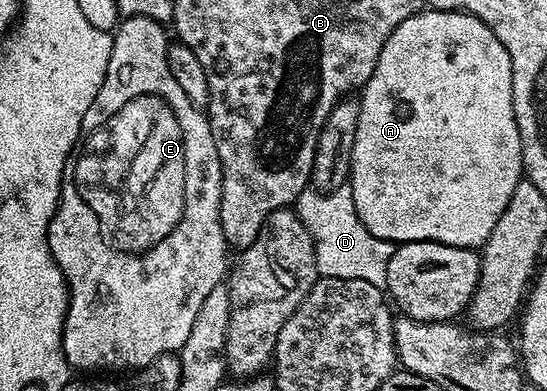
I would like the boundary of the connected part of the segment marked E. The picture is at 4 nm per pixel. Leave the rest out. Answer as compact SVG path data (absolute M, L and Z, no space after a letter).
M130 17L117 26L112 35L110 65L106 69L102 89L98 97L94 97L94 105L86 109L86 117L82 117L80 136L76 138L76 144L64 166L64 176L60 182L60 204L56 206L56 212L50 221L50 251L68 283L68 312L64 318L62 349L69 367L81 367L84 370L81 372L84 373L99 372L96 371L99 367L139 369L150 365L158 357L179 352L180 347L186 345L186 337L190 337L190 329L194 329L194 317L198 317L202 301L206 301L206 296L210 294L210 289L214 289L214 285L225 282L226 272L230 267L230 248L224 239L220 220L222 165L218 161L218 149L214 145L207 114L201 108L195 107L190 97L186 97L186 93L182 93L178 81L174 81L174 73L170 73L170 35L168 39L164 31L167 31L165 24L148 17Z

